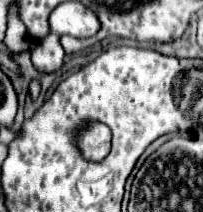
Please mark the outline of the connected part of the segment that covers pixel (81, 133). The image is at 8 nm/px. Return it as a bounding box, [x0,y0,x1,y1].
[75,122,111,162]

